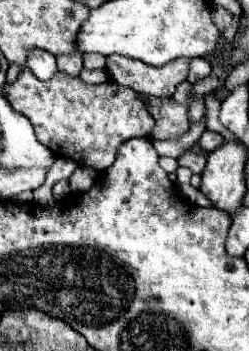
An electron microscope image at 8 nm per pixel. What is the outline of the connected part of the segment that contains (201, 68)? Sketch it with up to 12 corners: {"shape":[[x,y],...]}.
{"shape":[[195,59],[189,63],[189,83],[211,73],[207,59]]}

